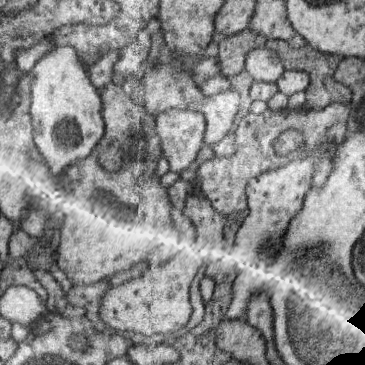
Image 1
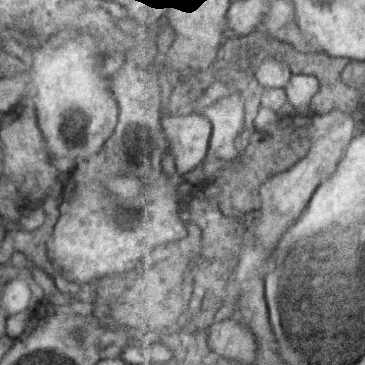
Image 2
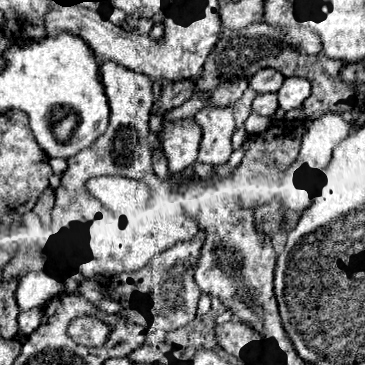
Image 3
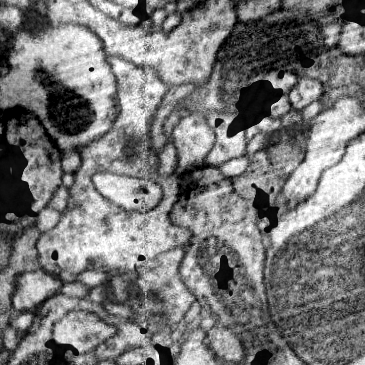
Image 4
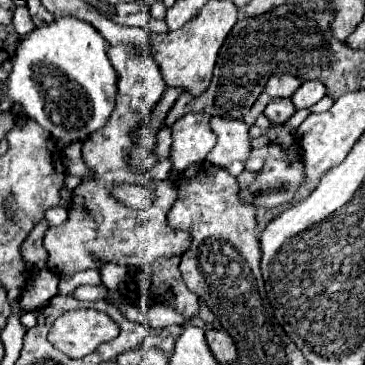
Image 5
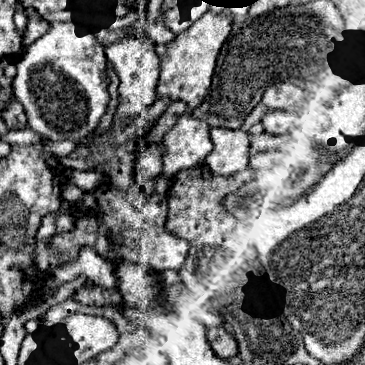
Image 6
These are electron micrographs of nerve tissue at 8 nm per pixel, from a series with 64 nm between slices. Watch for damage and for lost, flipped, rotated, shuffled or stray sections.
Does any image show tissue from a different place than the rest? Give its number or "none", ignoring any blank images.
none

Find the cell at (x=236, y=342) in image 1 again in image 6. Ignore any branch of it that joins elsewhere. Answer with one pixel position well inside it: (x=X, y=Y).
(x=225, y=346)

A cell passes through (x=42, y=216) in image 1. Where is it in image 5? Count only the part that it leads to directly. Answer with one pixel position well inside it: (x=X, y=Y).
(x=57, y=215)

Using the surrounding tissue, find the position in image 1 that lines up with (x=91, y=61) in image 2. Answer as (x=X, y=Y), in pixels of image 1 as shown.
(x=85, y=58)

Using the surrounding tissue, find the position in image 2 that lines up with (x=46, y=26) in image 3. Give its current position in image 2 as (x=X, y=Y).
(x=55, y=24)

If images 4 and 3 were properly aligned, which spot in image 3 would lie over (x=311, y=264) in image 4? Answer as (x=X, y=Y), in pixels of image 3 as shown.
(x=320, y=262)

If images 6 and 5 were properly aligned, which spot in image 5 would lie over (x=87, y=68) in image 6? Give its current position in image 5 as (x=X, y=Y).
(x=91, y=62)

